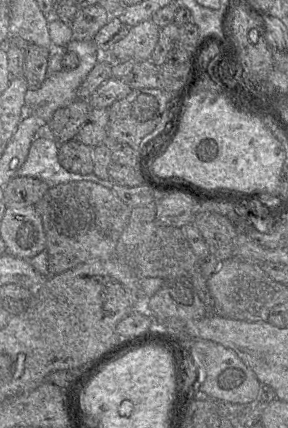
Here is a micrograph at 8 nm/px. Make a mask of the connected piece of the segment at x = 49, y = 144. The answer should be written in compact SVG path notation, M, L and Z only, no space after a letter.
M40 133L32 142L28 157L17 176L33 177L44 181L49 188L74 181L91 181L108 189L115 184L95 174L81 175L64 169L58 160L59 144L48 134Z

